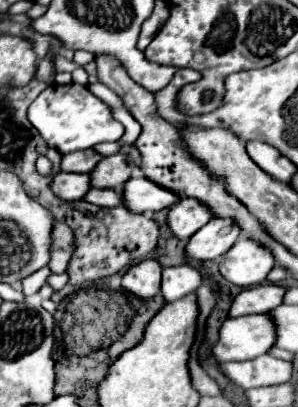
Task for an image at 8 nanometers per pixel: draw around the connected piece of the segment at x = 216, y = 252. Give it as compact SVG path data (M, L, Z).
M212 218L196 234L192 234L192 238L184 246L184 254L186 258L200 260L200 262L214 260L232 248L238 234L240 228L234 226L232 220Z

